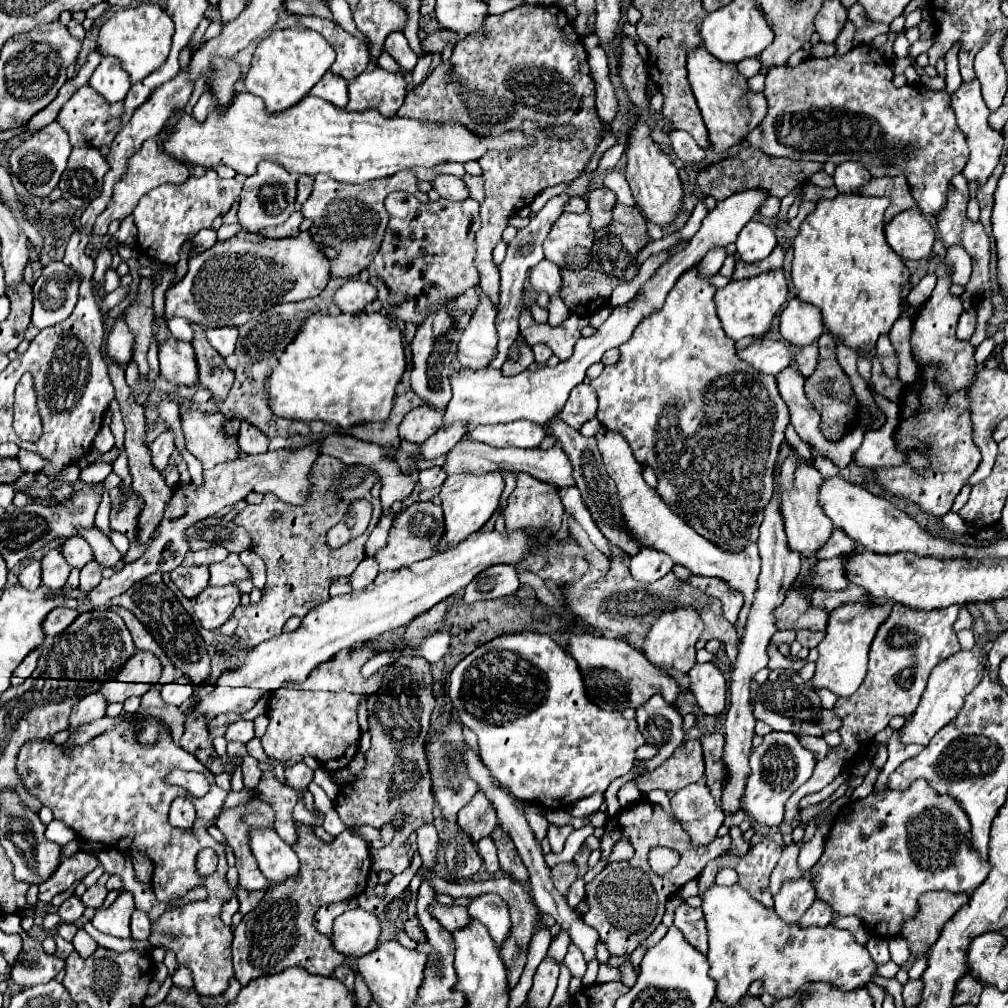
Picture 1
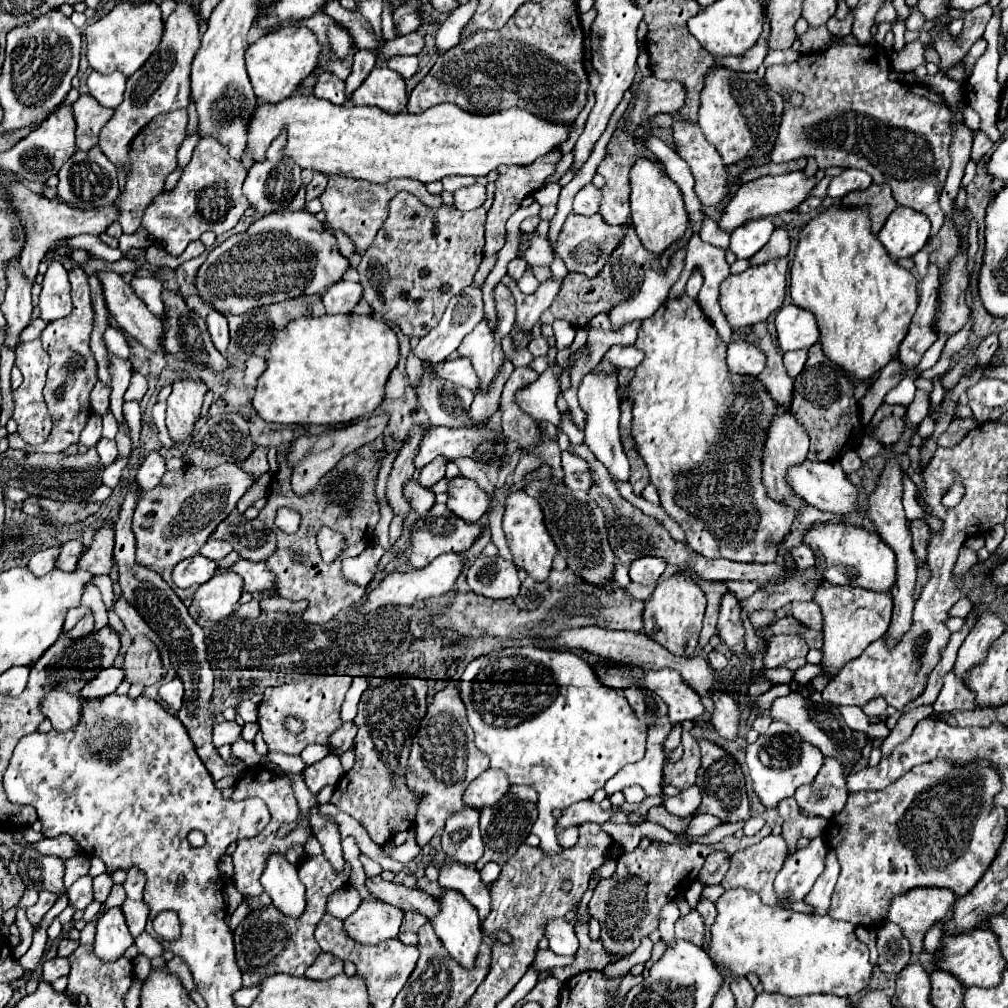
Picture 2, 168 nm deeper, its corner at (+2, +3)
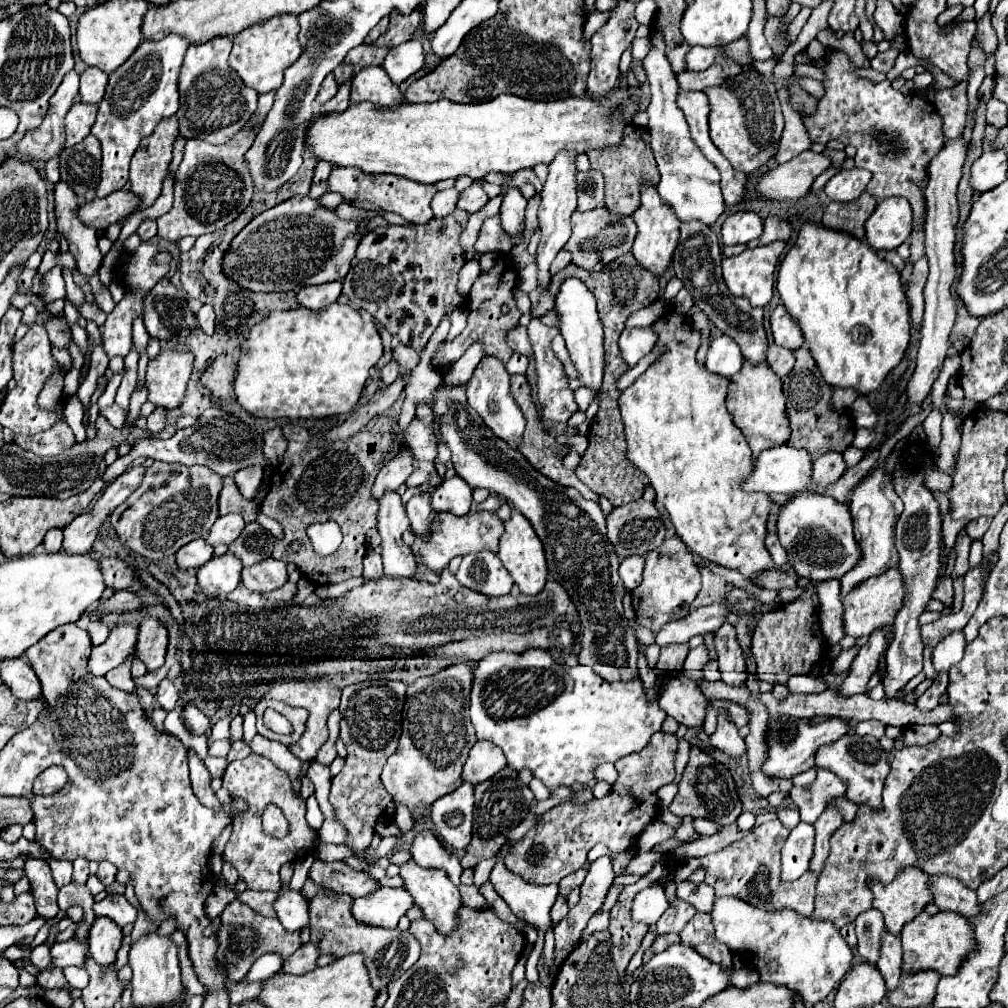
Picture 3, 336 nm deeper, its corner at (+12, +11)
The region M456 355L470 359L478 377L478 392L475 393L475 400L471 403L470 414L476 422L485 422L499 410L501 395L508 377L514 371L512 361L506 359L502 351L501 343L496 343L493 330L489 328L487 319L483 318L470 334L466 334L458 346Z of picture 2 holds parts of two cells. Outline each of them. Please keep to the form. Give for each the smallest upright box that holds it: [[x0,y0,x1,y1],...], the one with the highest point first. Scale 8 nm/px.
[[456,318,507,392],[470,359,514,422]]

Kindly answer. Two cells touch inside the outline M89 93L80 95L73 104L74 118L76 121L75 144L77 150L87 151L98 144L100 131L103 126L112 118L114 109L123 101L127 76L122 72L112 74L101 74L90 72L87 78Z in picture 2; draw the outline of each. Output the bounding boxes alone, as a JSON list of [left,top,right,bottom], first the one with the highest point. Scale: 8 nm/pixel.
[[87,72,127,109],[73,94,114,151]]

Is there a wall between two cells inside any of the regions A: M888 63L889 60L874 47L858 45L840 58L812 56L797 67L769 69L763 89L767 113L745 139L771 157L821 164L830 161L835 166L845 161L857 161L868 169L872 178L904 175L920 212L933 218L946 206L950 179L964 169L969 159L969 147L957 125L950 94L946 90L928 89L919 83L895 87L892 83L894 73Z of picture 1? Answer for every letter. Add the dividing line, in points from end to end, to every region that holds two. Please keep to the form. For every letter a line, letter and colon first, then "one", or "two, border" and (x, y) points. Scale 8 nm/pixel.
A: one

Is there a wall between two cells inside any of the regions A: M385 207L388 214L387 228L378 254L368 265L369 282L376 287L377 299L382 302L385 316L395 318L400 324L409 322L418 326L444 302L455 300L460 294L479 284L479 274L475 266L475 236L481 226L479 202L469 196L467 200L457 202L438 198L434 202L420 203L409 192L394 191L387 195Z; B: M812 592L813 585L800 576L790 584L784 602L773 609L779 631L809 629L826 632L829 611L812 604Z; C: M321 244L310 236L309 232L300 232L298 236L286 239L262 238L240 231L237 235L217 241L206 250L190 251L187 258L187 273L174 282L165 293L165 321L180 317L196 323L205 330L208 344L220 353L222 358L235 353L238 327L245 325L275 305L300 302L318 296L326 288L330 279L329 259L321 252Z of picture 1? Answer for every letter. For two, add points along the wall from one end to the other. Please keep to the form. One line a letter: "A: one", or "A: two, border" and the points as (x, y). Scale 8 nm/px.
A: one
B: one
C: two, border (237, 327), (215, 326), (205, 330)

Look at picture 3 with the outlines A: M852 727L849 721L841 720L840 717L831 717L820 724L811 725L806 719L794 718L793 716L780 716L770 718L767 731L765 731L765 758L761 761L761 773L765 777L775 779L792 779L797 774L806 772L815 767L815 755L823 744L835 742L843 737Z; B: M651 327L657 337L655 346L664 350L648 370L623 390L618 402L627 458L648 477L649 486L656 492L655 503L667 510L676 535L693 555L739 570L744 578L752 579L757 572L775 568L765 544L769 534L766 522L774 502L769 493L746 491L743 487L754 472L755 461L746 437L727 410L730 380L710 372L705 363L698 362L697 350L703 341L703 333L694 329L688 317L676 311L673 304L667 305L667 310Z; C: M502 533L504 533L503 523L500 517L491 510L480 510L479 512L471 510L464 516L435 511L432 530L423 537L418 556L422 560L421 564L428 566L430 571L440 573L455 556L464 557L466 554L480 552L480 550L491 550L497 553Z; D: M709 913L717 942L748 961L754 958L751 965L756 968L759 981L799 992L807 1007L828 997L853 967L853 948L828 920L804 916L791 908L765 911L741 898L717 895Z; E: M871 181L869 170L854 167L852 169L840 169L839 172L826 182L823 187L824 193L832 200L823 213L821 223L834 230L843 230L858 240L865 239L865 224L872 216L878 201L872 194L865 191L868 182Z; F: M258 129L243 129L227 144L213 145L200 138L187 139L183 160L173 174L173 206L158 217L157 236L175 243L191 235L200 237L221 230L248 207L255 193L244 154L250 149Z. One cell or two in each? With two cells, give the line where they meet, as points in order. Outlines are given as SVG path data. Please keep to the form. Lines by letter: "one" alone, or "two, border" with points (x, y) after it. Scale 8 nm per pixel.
A: one
B: one
C: one
D: one
E: two, border (864, 191), (850, 201), (832, 201)
F: one

